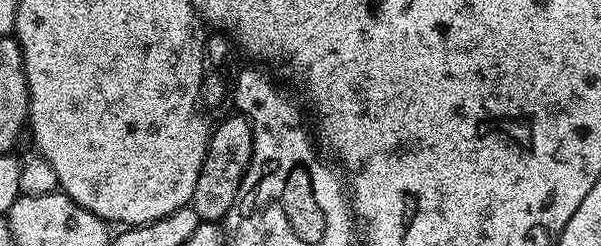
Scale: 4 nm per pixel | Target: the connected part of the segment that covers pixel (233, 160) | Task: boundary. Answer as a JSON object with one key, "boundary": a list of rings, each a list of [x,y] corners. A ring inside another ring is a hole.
{"boundary":[[[243,114],[230,115],[214,128],[207,147],[207,155],[204,156],[202,171],[199,172],[194,185],[194,195],[190,204],[192,209],[197,211],[201,221],[218,223],[229,213],[253,154],[253,131],[248,118]]]}

